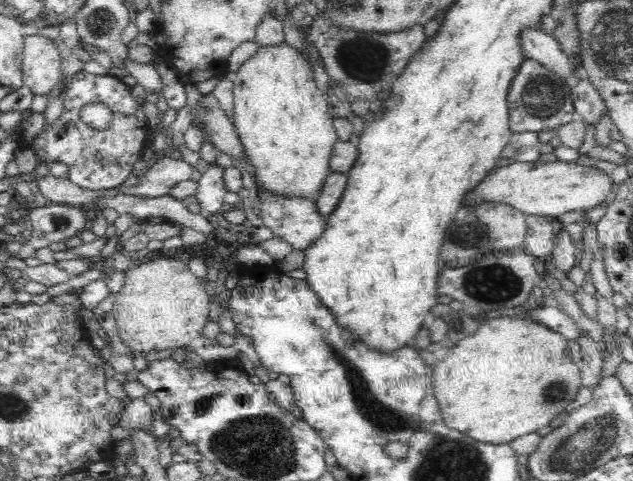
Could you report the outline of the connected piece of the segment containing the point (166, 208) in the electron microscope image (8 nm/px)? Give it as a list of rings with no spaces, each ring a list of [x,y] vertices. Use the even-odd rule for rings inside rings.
[[[107,189],[99,202],[103,208],[114,208],[120,215],[128,214],[136,220],[147,221],[150,217],[164,217],[180,226],[200,231],[206,236],[214,232],[214,227],[212,227],[212,223],[208,222],[206,216],[193,214],[186,209],[181,200],[170,194],[158,198],[148,198],[114,193],[114,189]]]

